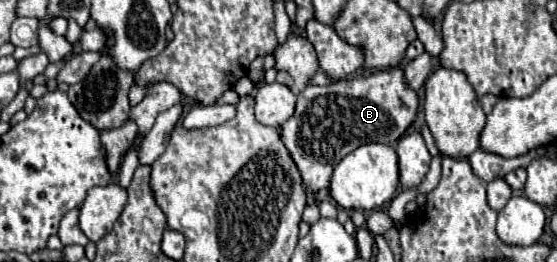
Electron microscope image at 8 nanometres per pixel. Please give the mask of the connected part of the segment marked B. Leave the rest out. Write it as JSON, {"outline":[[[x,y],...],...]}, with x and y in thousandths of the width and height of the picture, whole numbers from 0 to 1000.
{"outline":[[[720,256],[684,263],[662,294],[605,309],[583,332],[551,324],[537,370],[526,447],[504,485],[504,531],[530,615],[544,698],[558,729],[591,714],[605,615],[655,546],[713,546],[752,431],[752,355],[734,332]]]}

